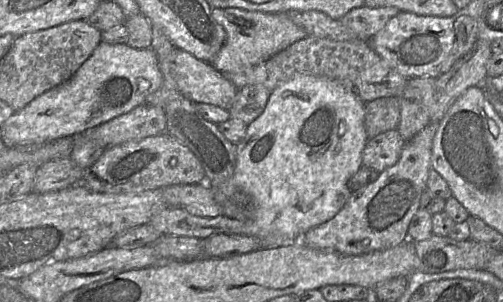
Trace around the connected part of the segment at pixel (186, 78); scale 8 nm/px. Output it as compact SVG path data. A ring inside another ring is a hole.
M175 47L175 80L178 90L194 103L206 103L229 110L238 89L210 62Z

